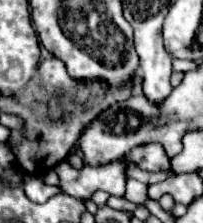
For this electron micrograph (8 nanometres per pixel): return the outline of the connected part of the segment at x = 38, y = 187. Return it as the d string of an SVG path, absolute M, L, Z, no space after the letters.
M33 176L31 181L25 182L22 187L27 197L39 204L45 203L49 197L61 192L59 186L46 185L36 176Z

